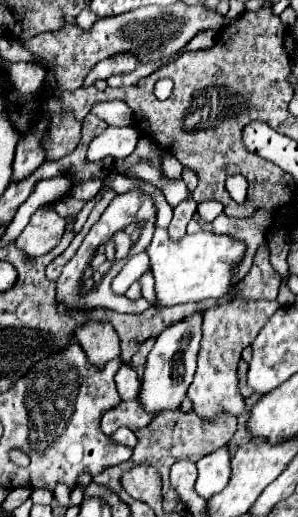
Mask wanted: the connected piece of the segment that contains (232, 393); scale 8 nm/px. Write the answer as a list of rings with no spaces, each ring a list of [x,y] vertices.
[[[239,300],[239,304],[227,304],[223,308],[211,308],[207,314],[203,314],[203,338],[201,338],[201,350],[197,358],[197,372],[193,378],[193,384],[189,386],[187,396],[193,402],[193,412],[203,420],[217,420],[221,414],[233,414],[241,416],[245,412],[245,398],[239,392],[239,380],[237,380],[237,364],[241,360],[241,352],[245,346],[249,346],[259,330],[263,328],[265,320],[271,318],[271,314],[279,308],[279,302],[247,302]]]

